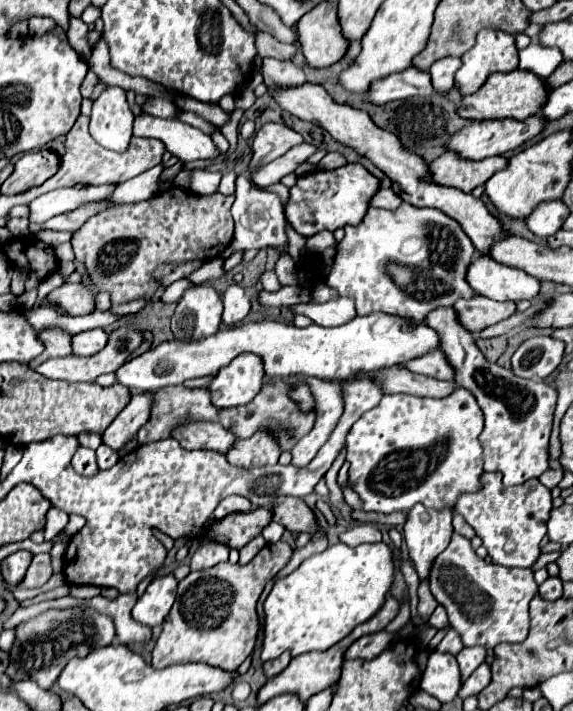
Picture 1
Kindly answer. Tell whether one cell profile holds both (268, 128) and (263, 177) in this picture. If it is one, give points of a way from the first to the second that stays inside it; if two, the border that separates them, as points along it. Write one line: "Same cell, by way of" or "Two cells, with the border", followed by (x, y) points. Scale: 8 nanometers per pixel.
Two cells, with the border (249, 173), (263, 168), (271, 161), (277, 159), (277, 157), (284, 155), (289, 149), (304, 142)

